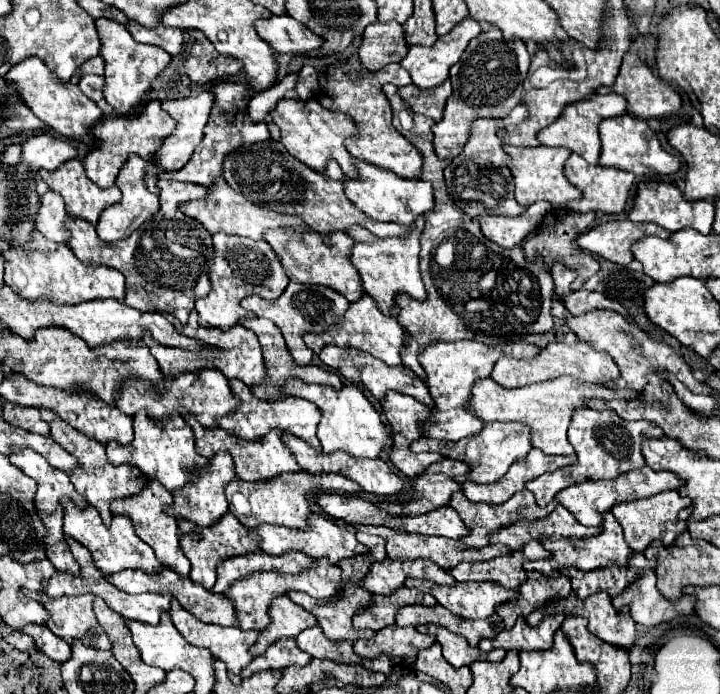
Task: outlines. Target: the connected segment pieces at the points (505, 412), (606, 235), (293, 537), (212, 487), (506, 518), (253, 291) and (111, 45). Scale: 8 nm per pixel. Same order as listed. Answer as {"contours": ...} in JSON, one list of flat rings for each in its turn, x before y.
{"contours":[[[558,377,550,381,542,381,538,385,528,385,520,389,504,389,498,387,492,379,478,379,472,385,470,401,466,409,474,413,482,421,518,421,532,431,532,447,544,451,546,455,574,455,574,447,566,439,566,431,570,425,570,415,574,407,584,407,586,399,632,399,634,391,626,389,610,389,594,383,580,383,570,377]],[[628,219,624,221,606,221,590,231,582,233,578,237,578,245,584,251,596,253,612,263,618,265,628,265,632,257,632,243,642,239,642,237,662,237,666,239,670,233,654,223,632,223]],[[312,513,308,517,308,529,288,529,288,527,280,527,280,525,262,525,252,529,258,539,260,539,260,547,262,551,270,553,270,555,282,555,284,551,302,551,312,559,320,559,320,557,328,557,334,565,338,563,338,559,346,559,346,557,354,557,360,555,362,551,368,551,362,543,356,541,356,535,344,527,338,527,332,519,322,517,318,513]],[[218,451,214,453,210,459,208,459,208,467,202,471,198,469,190,483,186,483,184,487,172,491,172,497,174,497,174,503,168,507,164,507,164,511,168,515,174,515,174,517,184,517,192,523,198,523,198,525,208,525,208,523,216,523,226,511,228,511,228,503,226,503,226,497,224,497,224,487,226,483,230,483,232,479,236,477,236,471,234,471,234,461,230,457,230,453,226,451]],[[524,489,524,491,518,491,516,495,512,495,508,501,504,501,504,503,500,503,500,505,470,503,470,501,462,495,462,491,456,491,456,493,450,497,450,501,448,501,448,507,452,507,454,511,458,511,462,523,468,527,466,539,464,539,464,537,460,539,460,541,466,543,468,547,486,547,486,545,490,545,490,531,496,531,498,527,506,527,506,525,510,525,510,523,516,523,518,519,530,519,530,521,542,519,542,517,550,515,556,505,558,505,558,503,548,503,546,507,538,507,538,505,534,503,534,495,530,495,530,491,526,491,526,489]],[[214,233,214,259,210,261,210,293,202,299,196,299,198,325,202,327,230,327,244,317,252,317,248,311,240,307,240,301,246,295,260,295,264,299,278,299,288,285,288,277,278,263,274,251,266,241,252,241,238,235]],[[96,19,96,31,100,35,100,55,104,59,106,71,104,71,104,99,120,113,132,113,134,109,138,109,142,105,142,97,146,91,150,91,152,81,158,77,160,71,164,71,164,67,170,63,170,55,166,51,162,51,156,45,142,45,136,43,132,39,132,35,124,29,124,25,114,23,110,19]]]}

